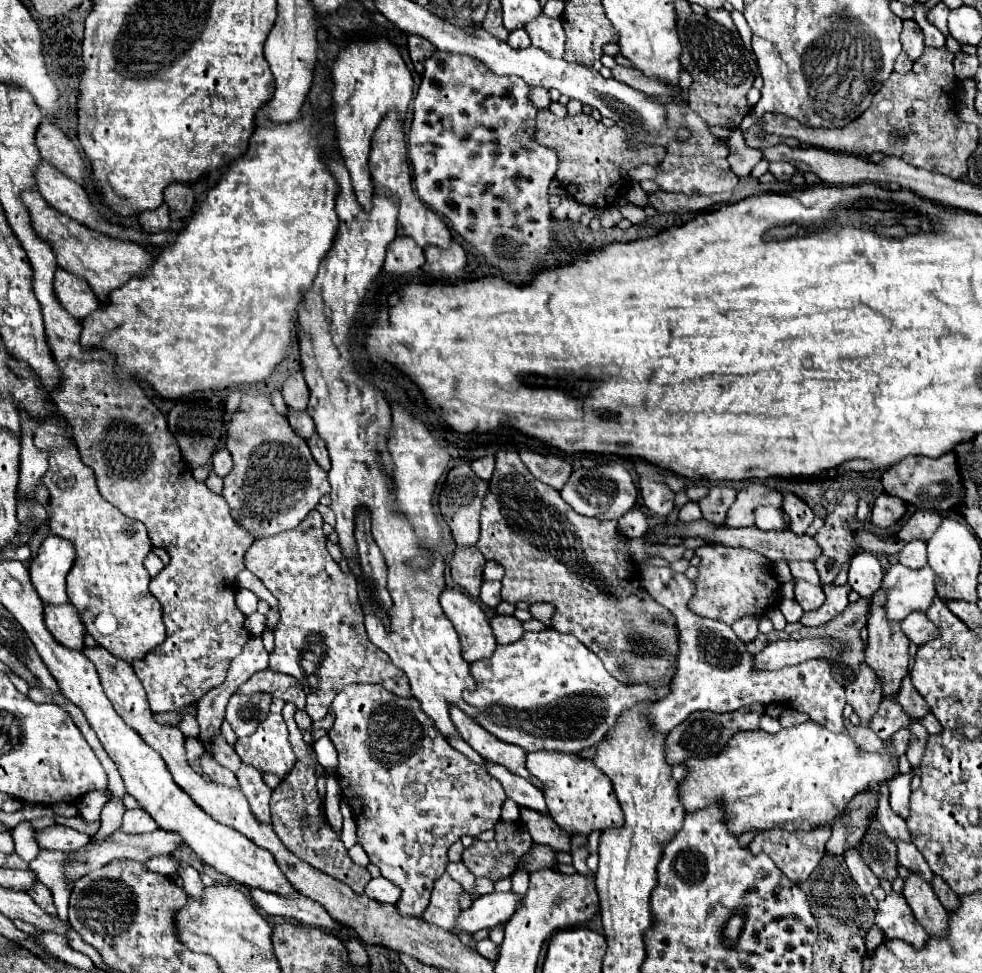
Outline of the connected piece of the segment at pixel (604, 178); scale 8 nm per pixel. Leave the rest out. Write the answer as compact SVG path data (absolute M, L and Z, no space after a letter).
M549 108L537 114L537 134L535 140L549 146L559 156L557 178L563 182L565 190L579 202L591 208L603 208L617 200L621 186L627 180L627 172L641 164L657 166L665 156L665 148L657 144L635 144L631 146L629 134L621 126L605 128L593 116L581 112L576 116L555 116Z

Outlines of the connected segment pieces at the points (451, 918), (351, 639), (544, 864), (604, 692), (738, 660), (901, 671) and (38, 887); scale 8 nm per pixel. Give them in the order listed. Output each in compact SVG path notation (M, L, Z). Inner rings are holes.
M443 874L431 892L431 902L427 906L427 912L423 914L423 920L427 924L439 926L443 930L455 930L457 918L461 914L459 898L463 894L463 886L455 882L449 874Z
M311 510L295 530L259 538L245 554L245 566L275 592L281 608L269 666L275 672L299 678L307 694L305 710L311 720L325 718L337 692L347 684L381 684L397 696L411 696L405 672L369 640L357 600L357 578L343 572L331 558L321 526L321 514Z
M535 844L535 846L531 848L531 852L521 858L521 862L527 862L525 868L527 868L529 872L535 872L535 870L539 870L539 868L551 868L553 862L555 862L555 852L551 852L551 848L547 848L547 846Z
M553 628L543 632L525 632L515 644L497 646L491 662L473 662L471 672L477 682L477 692L465 692L463 698L481 710L479 724L499 740L521 746L525 752L559 750L581 754L583 750L599 744L623 710L631 708L639 700L657 700L669 692L669 686L655 690L649 684L623 684L615 680L595 652L587 650L585 644L581 644L575 636L555 632Z
M645 566L641 582L645 590L675 616L679 630L677 674L671 682L671 692L647 710L647 716L657 730L669 732L693 712L709 710L727 714L751 704L783 704L797 712L805 712L811 720L819 720L831 730L843 730L843 708L847 704L845 688L833 678L829 660L819 658L781 670L759 670L755 666L755 654L747 652L745 642L737 638L729 624L703 618L689 608L689 600L695 594L695 582L685 574L673 572L671 568Z
M877 590L873 594L873 598L871 598L871 614L869 614L869 622L867 622L869 640L867 640L867 650L865 650L865 662L881 678L885 696L895 696L897 690L899 690L899 684L901 684L903 676L907 674L907 666L909 666L909 646L911 646L911 642L903 634L901 622L887 618L887 612L883 610L883 604L885 604L883 596L887 596L887 592Z
M39 880L33 884L33 888L29 890L29 896L35 900L35 904L39 904L45 912L51 912L55 914L55 906L53 906L53 900L51 900L51 892L45 884L41 884Z

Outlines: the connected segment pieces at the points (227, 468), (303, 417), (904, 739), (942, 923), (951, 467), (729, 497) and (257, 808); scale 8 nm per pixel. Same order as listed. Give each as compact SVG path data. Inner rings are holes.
M221 448L221 450L215 452L215 456L213 456L213 468L215 468L215 472L219 476L227 476L231 472L233 462L231 462L231 454L229 454L227 448Z
M289 410L289 416L287 416L291 428L299 434L299 436L305 436L305 440L311 438L311 434L315 432L315 424L311 420L311 416L307 414L307 410L301 410L301 412L295 412L295 410Z
M903 727L899 731L897 731L892 739L893 739L893 745L895 748L895 758L899 758L900 756L904 755L907 750L907 743L909 741L911 732L910 728Z
M909 872L903 884L903 896L911 906L919 924L931 934L941 936L947 928L947 914L941 906L939 898L935 896L933 888L915 872Z
M945 454L939 458L907 456L899 464L885 470L883 486L885 492L899 496L917 508L927 508L933 512L945 512L963 504L963 490L965 490L961 484L961 474L959 474L959 464L955 454Z
M715 486L715 488L711 488L709 494L703 500L699 500L703 518L713 522L713 524L723 524L725 516L727 516L727 510L733 504L735 496L737 496L737 490L731 488L731 486Z
M243 764L243 772L239 772L237 778L239 778L241 792L247 796L255 818L263 820L263 822L271 822L271 812L269 812L271 788L263 782L263 776L259 772L255 772L255 768Z

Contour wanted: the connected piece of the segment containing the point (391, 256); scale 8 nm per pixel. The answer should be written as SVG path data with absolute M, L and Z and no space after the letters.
M395 238L393 244L387 246L385 272L403 276L409 272L417 272L423 264L425 264L425 254L413 240Z

